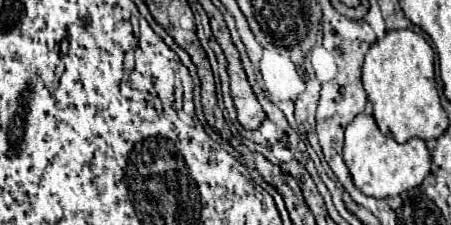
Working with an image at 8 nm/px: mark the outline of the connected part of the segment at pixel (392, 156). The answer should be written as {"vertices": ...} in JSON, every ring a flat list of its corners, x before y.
{"vertices":[[359,114,345,130,343,160,351,172,355,186,373,198,391,198,407,192,429,176,431,172,431,154,421,138,411,138,405,144,397,144,393,138,383,136,373,120,373,116]]}

